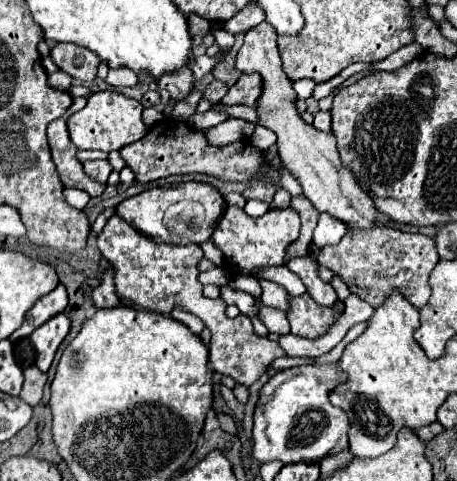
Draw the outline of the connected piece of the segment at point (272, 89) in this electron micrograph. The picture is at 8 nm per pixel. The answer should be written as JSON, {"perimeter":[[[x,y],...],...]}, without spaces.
{"perimeter":[[[267,21],[259,23],[257,27],[245,33],[245,43],[237,53],[235,67],[241,73],[261,75],[263,91],[257,99],[257,123],[271,129],[277,135],[277,153],[283,167],[289,169],[293,177],[297,177],[305,197],[315,205],[315,209],[329,213],[331,217],[347,225],[357,225],[361,229],[373,227],[377,221],[377,209],[373,207],[371,197],[357,185],[353,173],[341,165],[339,153],[335,149],[335,137],[331,133],[315,129],[299,117],[295,107],[297,93],[293,89],[293,81],[285,77],[277,47],[277,33]]]}

